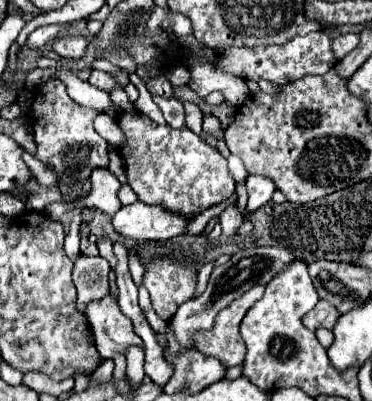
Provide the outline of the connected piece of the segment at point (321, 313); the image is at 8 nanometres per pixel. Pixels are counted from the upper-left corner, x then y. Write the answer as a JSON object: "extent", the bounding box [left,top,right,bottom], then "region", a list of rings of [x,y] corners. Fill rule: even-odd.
{"extent":[303,300,339,330],"region":[[[319,300],[317,306],[303,316],[303,324],[305,324],[309,330],[315,330],[317,326],[323,326],[323,328],[329,328],[329,330],[331,330],[337,318],[339,318],[339,312],[337,312],[329,302]]]}

